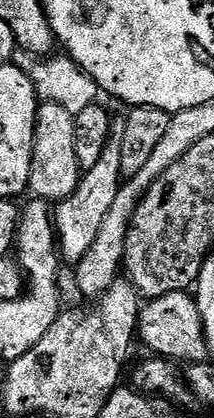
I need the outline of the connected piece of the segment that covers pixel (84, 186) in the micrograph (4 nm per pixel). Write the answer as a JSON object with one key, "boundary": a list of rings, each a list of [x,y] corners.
{"boundary":[[[115,121],[108,146],[104,148],[104,153],[96,162],[95,166],[88,172],[83,173],[83,178],[79,182],[77,189],[68,199],[62,201],[54,210],[54,227],[57,235],[57,247],[61,259],[70,266],[76,266],[83,260],[96,240],[97,231],[104,222],[104,217],[108,214],[109,207],[116,200],[116,195],[123,183],[124,177],[121,167],[121,143],[123,124],[122,121]]]}

